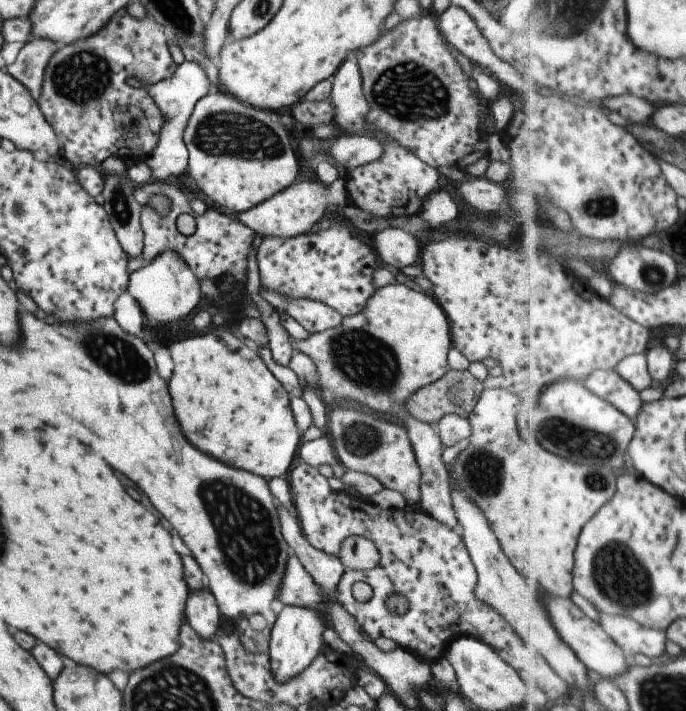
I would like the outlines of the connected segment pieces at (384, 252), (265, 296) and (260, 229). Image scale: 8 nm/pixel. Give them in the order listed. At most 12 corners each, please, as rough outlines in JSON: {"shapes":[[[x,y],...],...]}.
{"shapes":[[[397,228],[375,233],[374,252],[398,270],[420,256],[416,238]],[[261,286],[258,295],[291,316],[308,335],[333,328],[342,319],[322,302]],[[295,182],[237,220],[259,237],[304,234],[345,184]]]}

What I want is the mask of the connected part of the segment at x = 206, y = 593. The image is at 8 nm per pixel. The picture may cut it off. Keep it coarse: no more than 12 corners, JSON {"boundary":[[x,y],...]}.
{"boundary":[[206,584],[189,592],[185,618],[201,638],[213,637],[220,612]]}

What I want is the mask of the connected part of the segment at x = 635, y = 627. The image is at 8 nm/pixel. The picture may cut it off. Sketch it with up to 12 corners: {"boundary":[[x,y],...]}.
{"boundary":[[597,610],[600,625],[629,656],[659,658],[666,631]]}

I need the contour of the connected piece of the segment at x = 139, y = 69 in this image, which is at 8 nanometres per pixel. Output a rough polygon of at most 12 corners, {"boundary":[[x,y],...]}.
{"boundary":[[125,13],[57,50],[36,104],[76,167],[144,162],[178,66]]}

